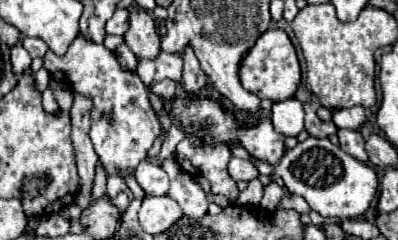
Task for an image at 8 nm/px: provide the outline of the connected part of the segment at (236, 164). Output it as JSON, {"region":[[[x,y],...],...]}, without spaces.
{"region":[[[233,157],[229,161],[229,173],[235,181],[251,181],[251,179],[259,177],[257,167],[249,159],[239,159],[239,157]]]}

